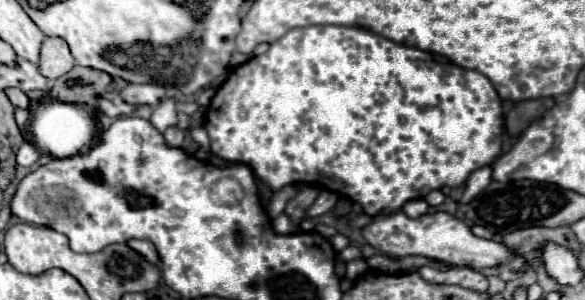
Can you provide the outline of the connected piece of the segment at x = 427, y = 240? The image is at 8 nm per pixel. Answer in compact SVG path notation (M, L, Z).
M404 212L390 214L390 216L376 216L376 220L372 224L362 228L362 234L370 246L378 248L382 254L392 256L392 258L404 258L404 256L418 254L418 256L426 256L426 258L434 258L434 260L452 264L452 266L468 266L468 268L476 268L476 270L498 266L498 264L506 262L506 258L510 258L510 254L514 254L500 242L492 242L492 240L474 236L470 232L468 224L464 224L462 220L458 220L450 214L444 214L444 212L424 214L416 220L404 216Z

